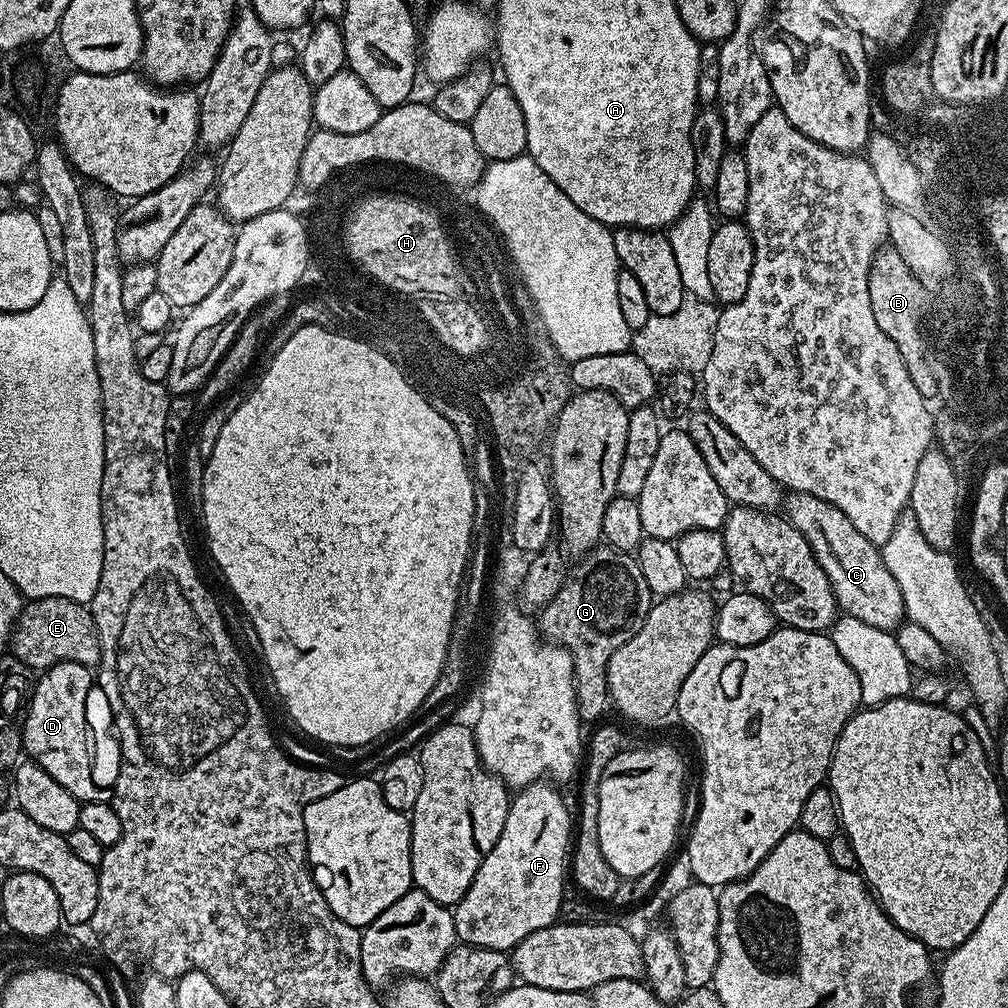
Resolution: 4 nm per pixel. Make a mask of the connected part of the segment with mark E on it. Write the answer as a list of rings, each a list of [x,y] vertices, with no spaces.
[[[70,598],[28,600],[12,626],[11,655],[17,656],[30,670],[47,670],[62,662],[99,665],[100,643],[91,611]]]

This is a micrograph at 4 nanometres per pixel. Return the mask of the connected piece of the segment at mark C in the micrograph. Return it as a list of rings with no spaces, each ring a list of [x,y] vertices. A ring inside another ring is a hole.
[[[792,492],[789,497],[782,504],[786,518],[804,535],[806,542],[810,542],[814,558],[818,558],[819,565],[830,579],[839,611],[880,630],[899,628],[905,619],[902,590],[898,590],[898,582],[886,569],[880,548],[863,537],[842,510],[824,499],[805,492]]]

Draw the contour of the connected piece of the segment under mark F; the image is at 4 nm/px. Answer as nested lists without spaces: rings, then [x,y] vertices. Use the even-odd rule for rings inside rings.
[[[548,782],[527,784],[525,788],[519,789],[511,797],[510,807],[506,814],[506,826],[502,826],[502,834],[498,834],[498,842],[494,842],[494,846],[490,850],[490,854],[486,854],[482,866],[478,866],[478,874],[474,874],[474,882],[470,882],[470,890],[466,890],[464,897],[454,906],[452,917],[454,918],[454,926],[456,927],[456,938],[460,944],[472,944],[475,948],[492,948],[495,952],[507,953],[509,950],[515,948],[518,942],[522,942],[522,938],[534,934],[534,930],[542,930],[557,923],[560,915],[560,903],[566,899],[564,876],[566,880],[566,869],[570,864],[570,845],[574,840],[574,816],[573,813],[572,816],[568,813],[567,802],[551,787],[555,788]]]

